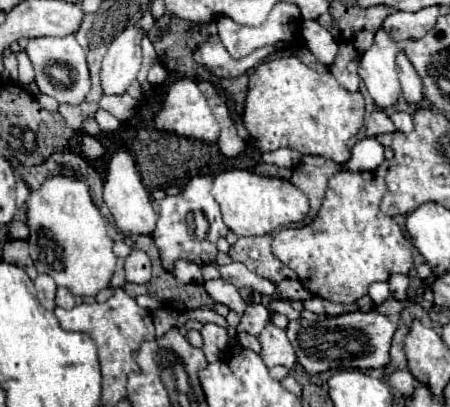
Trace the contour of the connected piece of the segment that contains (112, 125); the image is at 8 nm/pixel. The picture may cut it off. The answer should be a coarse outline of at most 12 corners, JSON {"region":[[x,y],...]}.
{"region":[[107,110],[95,114],[103,132],[117,132],[121,122]]}

